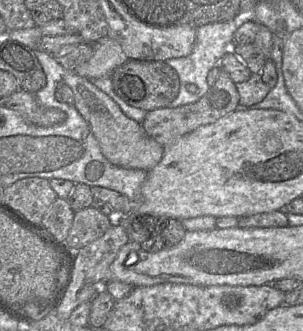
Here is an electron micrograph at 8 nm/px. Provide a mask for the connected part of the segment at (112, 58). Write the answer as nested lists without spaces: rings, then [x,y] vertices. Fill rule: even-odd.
[[[106,36],[93,44],[93,54],[89,60],[74,69],[78,76],[91,79],[111,77],[112,72],[125,63],[128,57],[121,45]]]

